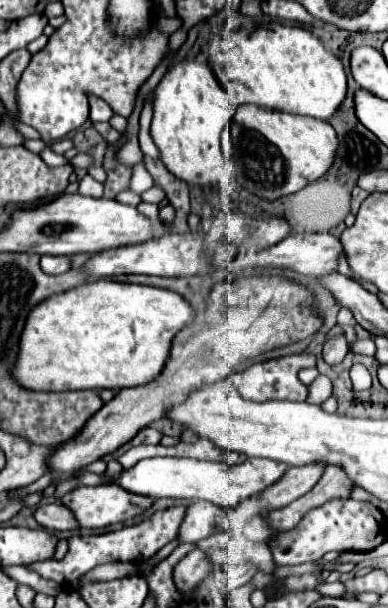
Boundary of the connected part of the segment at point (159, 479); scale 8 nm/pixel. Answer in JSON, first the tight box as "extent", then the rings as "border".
{"extent":[118,458,288,510],"border":[[[148,458],[138,462],[134,468],[120,474],[118,484],[134,494],[144,494],[150,498],[188,498],[188,500],[208,500],[224,510],[234,510],[242,500],[264,492],[270,484],[278,482],[288,464],[270,458],[248,458],[244,464],[228,466],[224,462],[206,462],[192,458]]]}

